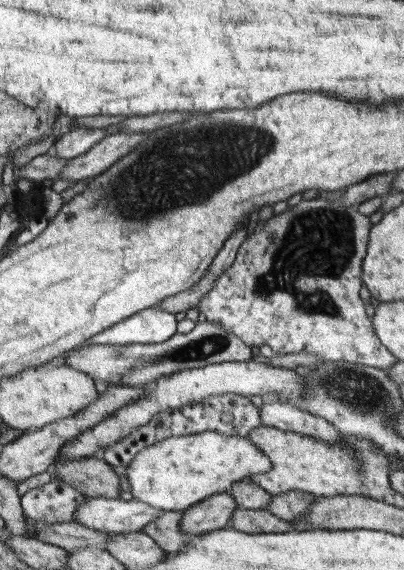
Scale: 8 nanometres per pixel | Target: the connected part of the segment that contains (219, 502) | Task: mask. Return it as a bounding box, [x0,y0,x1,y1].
[179,493,237,537]

